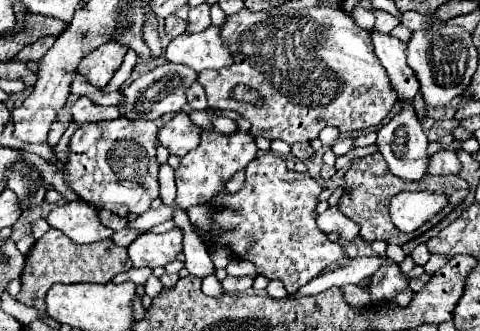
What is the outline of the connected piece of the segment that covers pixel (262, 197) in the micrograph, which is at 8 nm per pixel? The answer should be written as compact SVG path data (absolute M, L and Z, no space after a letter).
M265 153L261 157L255 157L247 169L245 169L245 187L233 195L225 195L221 191L215 199L209 201L209 205L215 211L215 225L205 235L205 245L227 245L233 249L235 255L241 255L241 259L247 259L257 265L257 271L269 279L281 279L285 283L287 293L297 291L301 285L309 283L313 277L317 277L323 269L337 265L339 259L343 259L345 249L339 243L333 243L327 239L325 233L321 233L315 225L315 205L317 197L323 191L323 187L311 179L307 173L289 171L285 167L285 161L281 157L275 157L273 153Z

